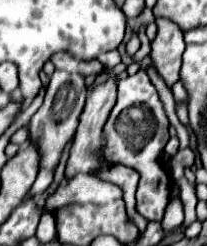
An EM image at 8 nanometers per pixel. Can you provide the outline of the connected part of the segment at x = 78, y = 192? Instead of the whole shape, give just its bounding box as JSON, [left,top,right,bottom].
[45,175,123,213]

